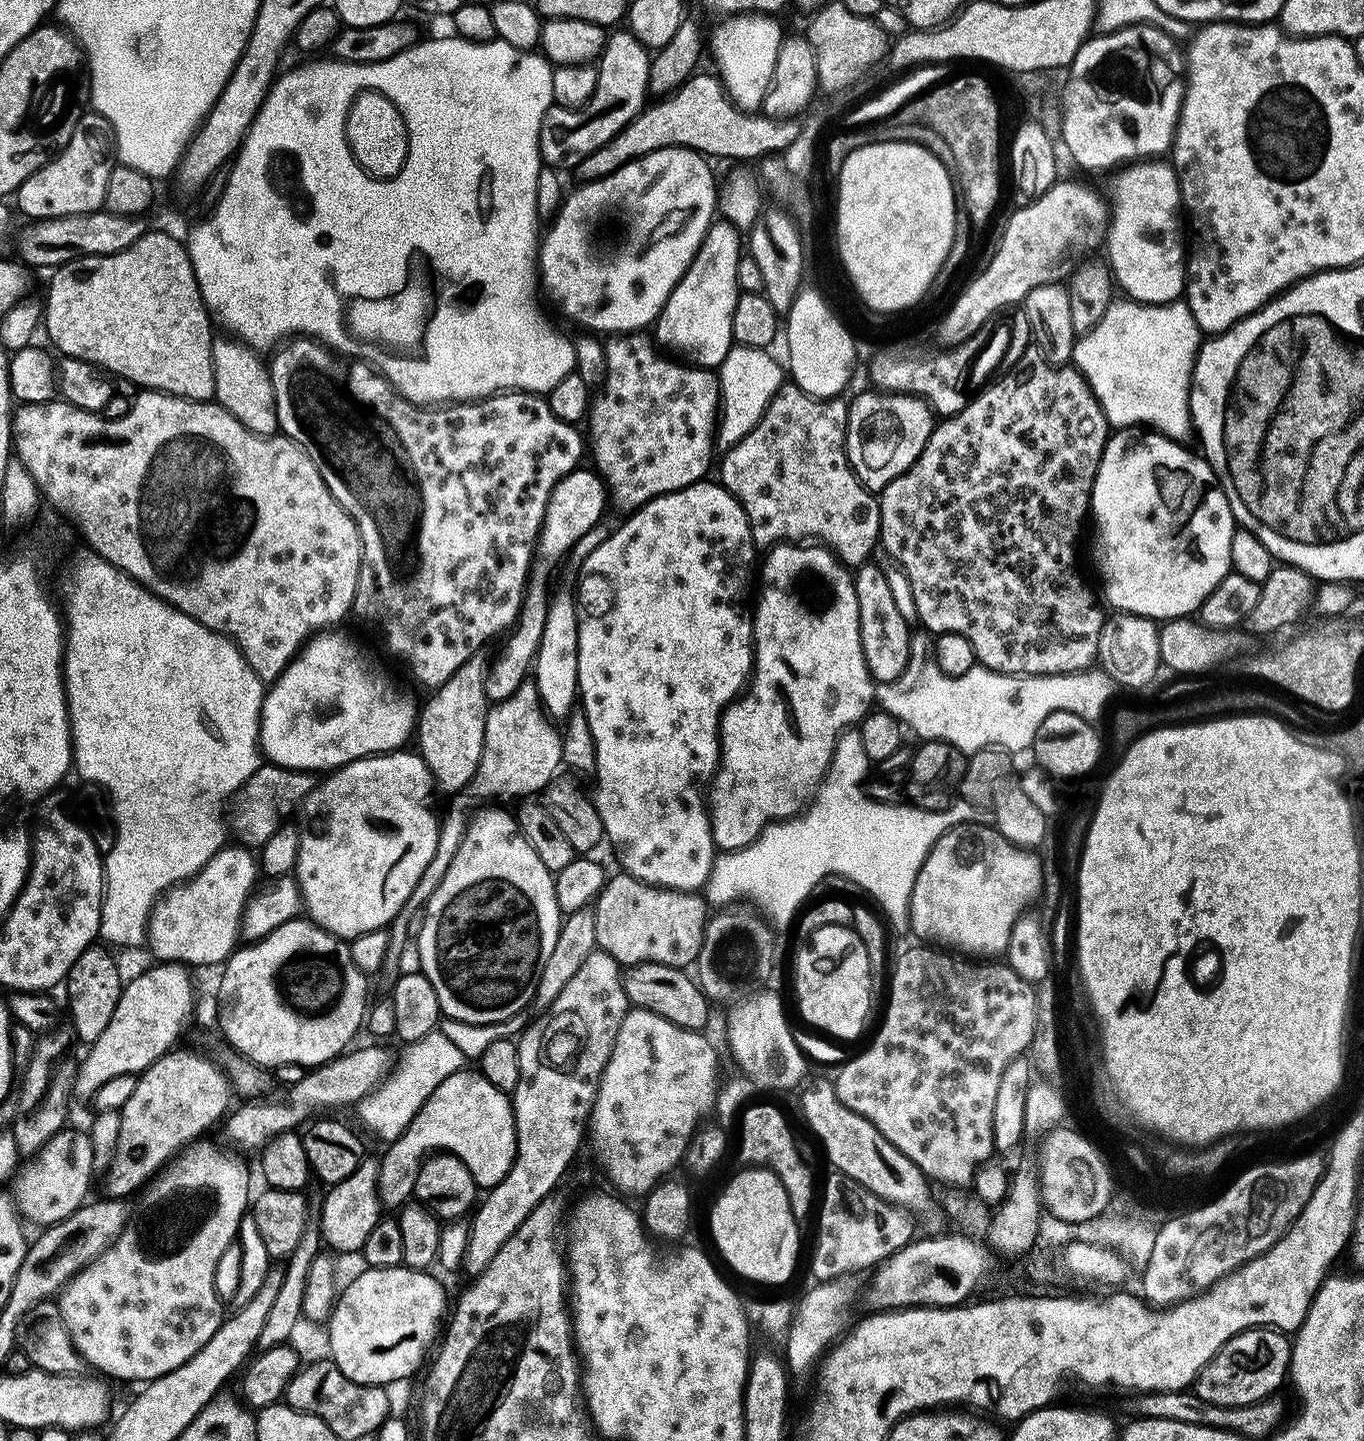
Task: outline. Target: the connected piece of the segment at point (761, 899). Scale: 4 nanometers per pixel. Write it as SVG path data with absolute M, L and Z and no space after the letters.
M859 731L845 732L836 747L831 772L824 779L824 785L816 795L814 803L803 815L794 820L783 820L781 824L771 824L752 845L740 852L717 855L716 865L712 868L712 876L706 889L709 905L723 910L747 902L763 913L773 929L781 930L780 928L788 927L791 929L794 921L801 915L802 909L813 899L812 891L819 884L823 885L829 876L845 876L860 887L865 897L873 896L880 903L879 911L886 917L893 933L894 931L907 933L912 923L914 886L918 882L918 874L926 858L932 853L932 847L949 830L958 828L961 824L995 825L996 813L992 808L968 804L961 798L944 812L927 812L904 802L881 804L870 795L866 787L870 780L868 771L872 772L873 768L871 758L862 747Z

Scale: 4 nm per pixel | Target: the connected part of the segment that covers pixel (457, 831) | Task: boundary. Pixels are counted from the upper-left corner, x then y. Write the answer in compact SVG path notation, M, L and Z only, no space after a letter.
M534 682L524 683L520 689L518 689L517 693L514 694L513 697L509 698L509 700L502 701L500 703L493 703L491 707L488 709L488 717L486 718L486 746L482 750L482 762L478 766L478 774L474 774L474 778L470 782L470 786L468 787L468 791L466 794L461 795L459 799L455 801L456 807L452 808L448 812L448 820L446 819L441 823L440 826L440 839L441 839L441 847L443 849L449 848L454 850L460 848L462 846L462 842L466 838L466 834L468 833L468 826L470 823L470 815L468 816L468 811L471 810L472 804L484 804L480 806L492 806L497 802L504 802L500 800L520 800L519 802L527 801L529 798L536 798L539 794L547 793L548 789L552 787L552 781L557 779L561 775L562 765L564 763L564 737L562 735L561 729L553 721L545 712L545 708L543 703L540 701L540 696L538 692L538 686Z

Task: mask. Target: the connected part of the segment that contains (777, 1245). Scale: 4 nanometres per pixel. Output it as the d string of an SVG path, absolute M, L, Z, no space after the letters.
M763 1168L744 1170L728 1184L712 1212L712 1236L720 1256L744 1280L788 1284L800 1264L801 1221L796 1219L786 1186Z

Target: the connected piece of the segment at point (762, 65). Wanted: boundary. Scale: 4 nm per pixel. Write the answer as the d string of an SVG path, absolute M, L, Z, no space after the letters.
M768 14L729 16L719 21L720 25L710 32L710 52L716 59L715 71L724 82L724 89L744 112L756 114L764 107L764 99L774 78L774 66L778 66L778 54L786 38Z

